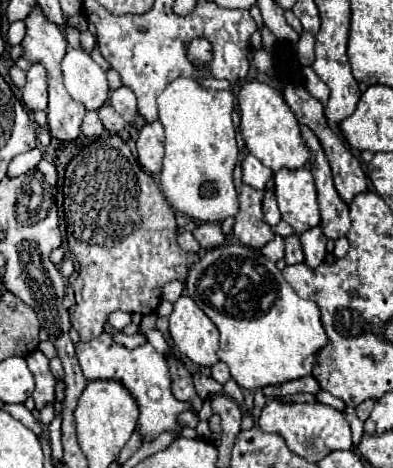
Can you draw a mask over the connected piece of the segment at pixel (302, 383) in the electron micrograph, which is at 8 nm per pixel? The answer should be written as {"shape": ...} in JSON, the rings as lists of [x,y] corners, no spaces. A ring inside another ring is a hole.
{"shape":[[[307,376],[307,378],[299,378],[299,380],[275,384],[275,386],[265,386],[261,390],[263,390],[265,398],[277,398],[277,396],[289,396],[289,394],[297,394],[297,392],[319,394],[321,386],[319,386],[319,382],[313,376]]]}

